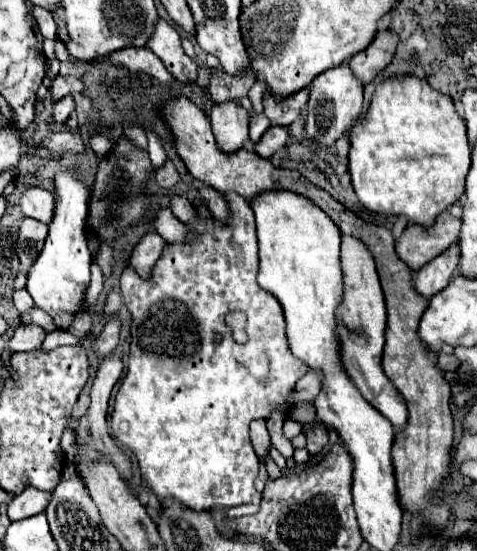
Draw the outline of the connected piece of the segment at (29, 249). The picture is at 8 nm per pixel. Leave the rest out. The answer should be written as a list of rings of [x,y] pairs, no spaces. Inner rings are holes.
[[[30,217],[22,219],[20,233],[18,233],[18,247],[20,247],[18,257],[20,257],[22,269],[28,269],[36,261],[36,257],[40,255],[40,251],[44,247],[46,235],[48,235],[46,223],[40,223]]]

